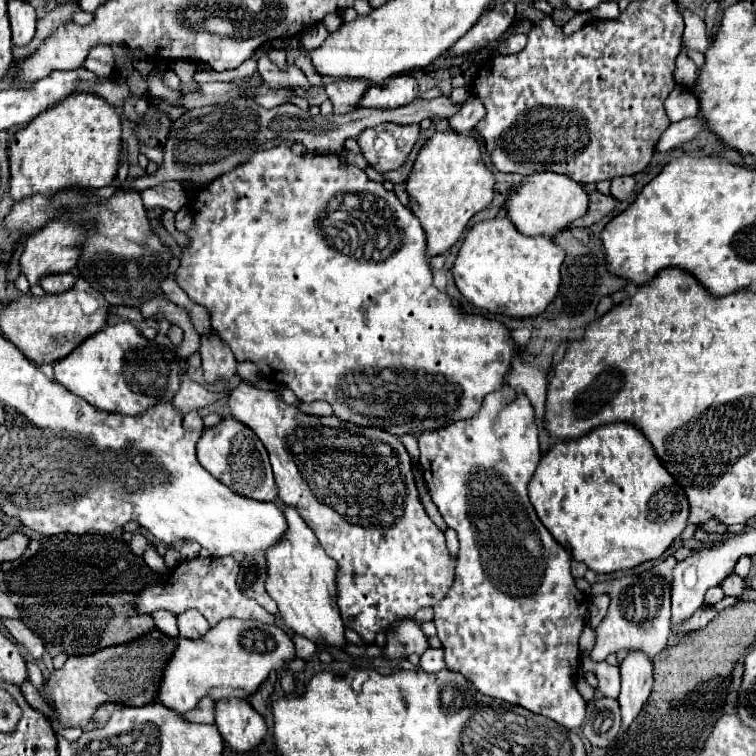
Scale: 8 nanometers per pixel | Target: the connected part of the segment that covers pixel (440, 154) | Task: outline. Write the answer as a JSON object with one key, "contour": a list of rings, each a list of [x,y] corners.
{"contour":[[[452,129],[448,131],[436,131],[426,145],[422,147],[422,151],[418,153],[416,161],[414,161],[414,169],[406,179],[406,191],[410,193],[410,209],[412,213],[416,213],[416,217],[420,219],[424,233],[426,233],[426,243],[428,243],[428,255],[442,255],[446,253],[466,231],[468,221],[482,209],[486,209],[494,197],[494,175],[492,171],[486,167],[486,163],[482,161],[482,151],[478,141],[472,135],[462,135],[462,133],[452,133]]]}

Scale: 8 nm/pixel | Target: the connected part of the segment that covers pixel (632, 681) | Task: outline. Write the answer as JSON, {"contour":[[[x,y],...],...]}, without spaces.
{"contour":[[[630,651],[620,665],[622,691],[618,697],[622,725],[628,729],[638,717],[652,689],[652,659],[640,651]]]}

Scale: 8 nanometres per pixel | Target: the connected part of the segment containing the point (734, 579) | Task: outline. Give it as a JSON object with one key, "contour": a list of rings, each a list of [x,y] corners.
{"contour":[[[732,573],[732,575],[728,575],[728,577],[722,581],[720,587],[724,589],[724,595],[734,595],[734,597],[738,597],[738,595],[742,595],[742,591],[744,591],[744,579],[738,577],[736,573]]]}

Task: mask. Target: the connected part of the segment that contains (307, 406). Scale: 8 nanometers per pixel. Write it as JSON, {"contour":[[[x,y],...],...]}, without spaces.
{"contour":[[[314,401],[314,403],[302,403],[300,407],[298,407],[300,411],[304,411],[304,413],[308,413],[308,415],[332,415],[332,407],[328,405],[328,403],[324,403],[324,401]]]}

